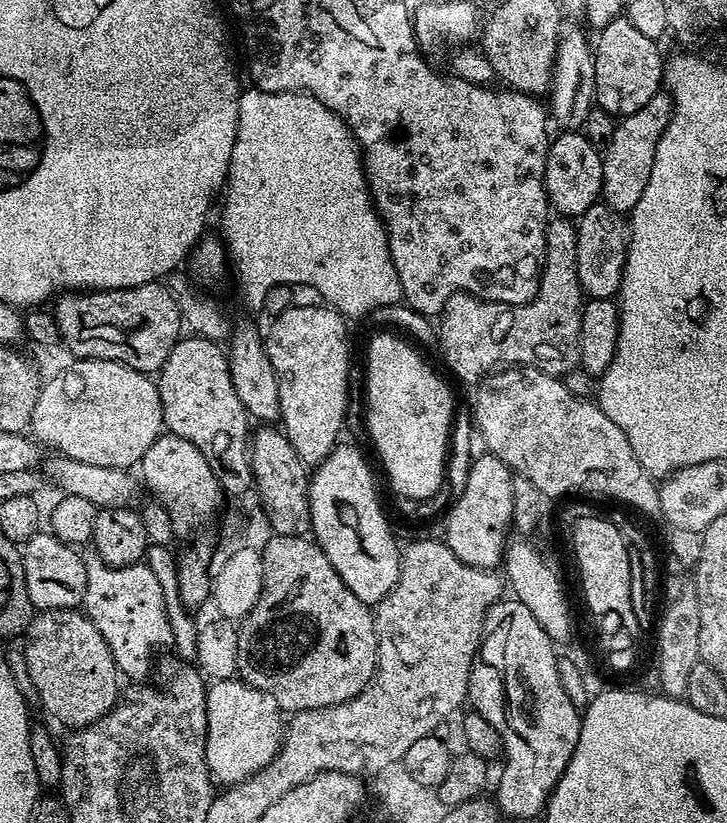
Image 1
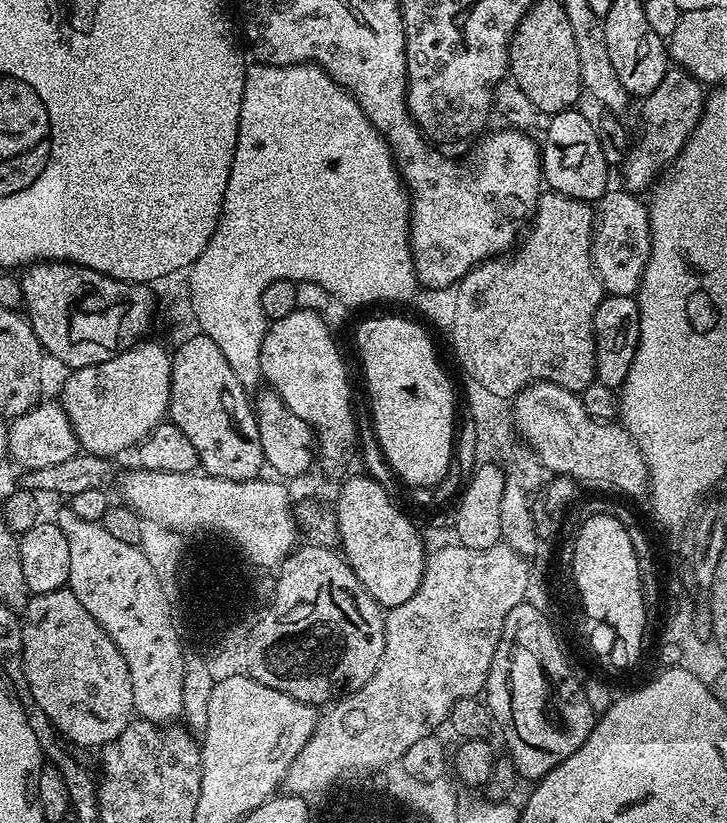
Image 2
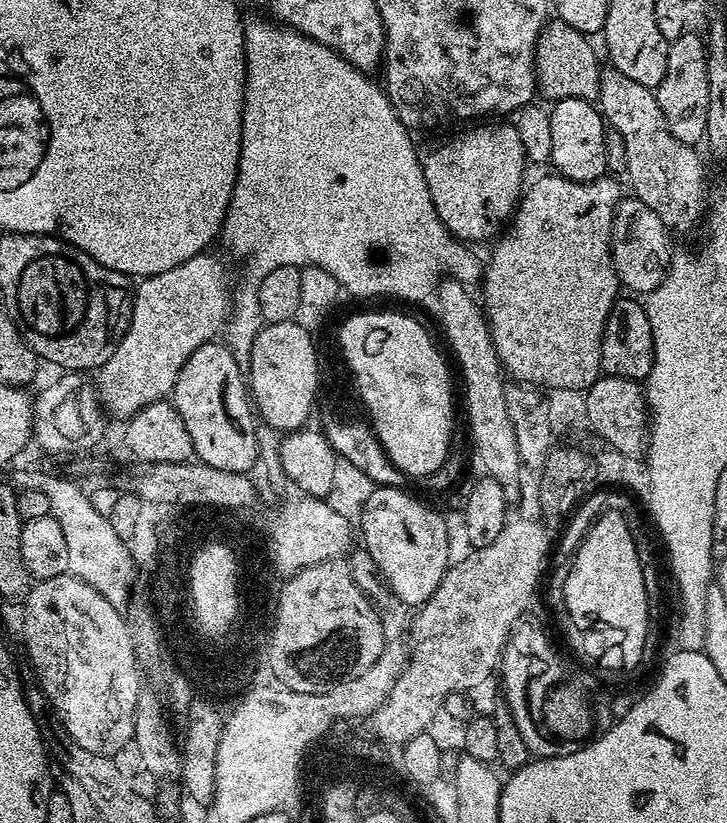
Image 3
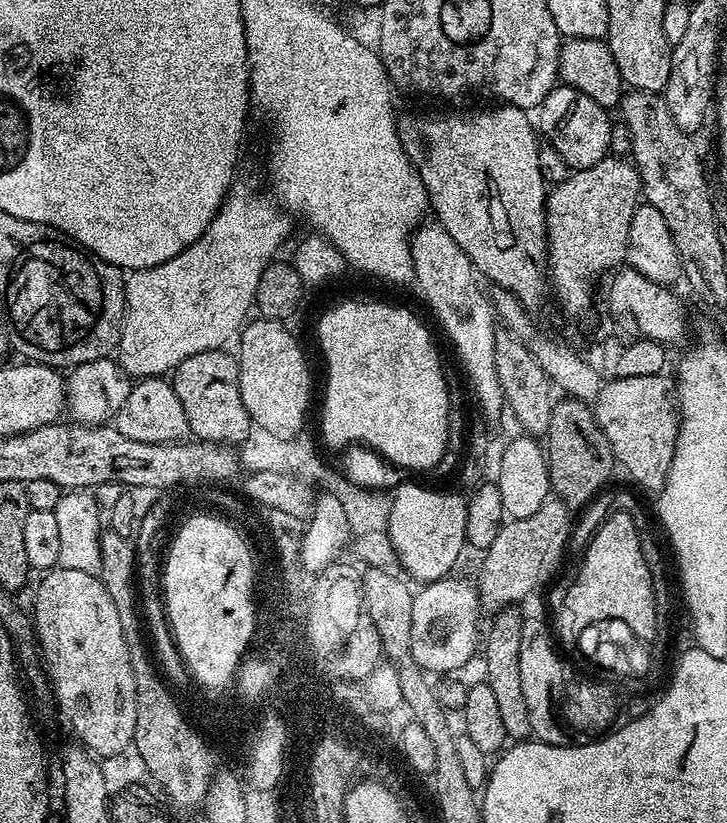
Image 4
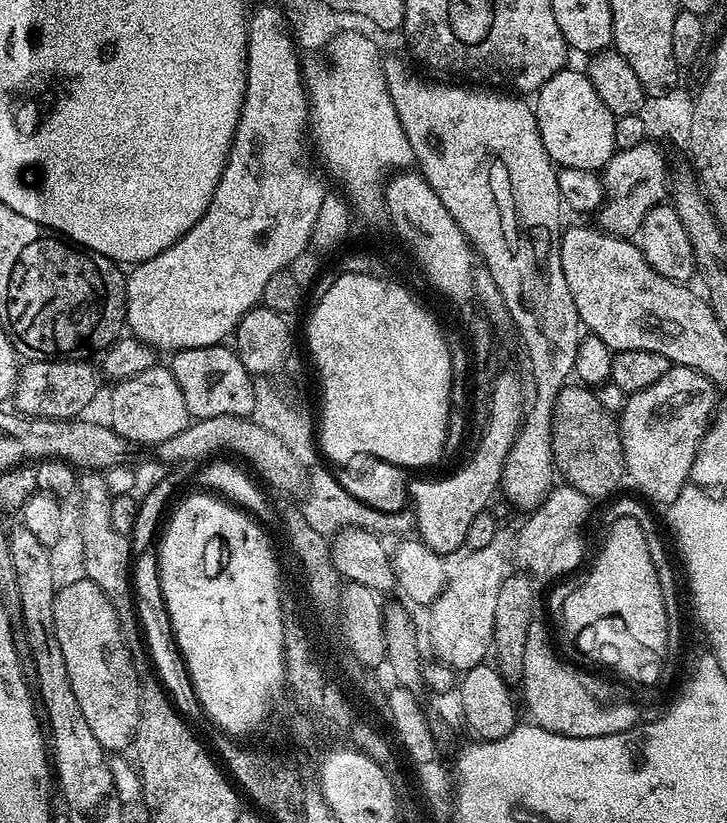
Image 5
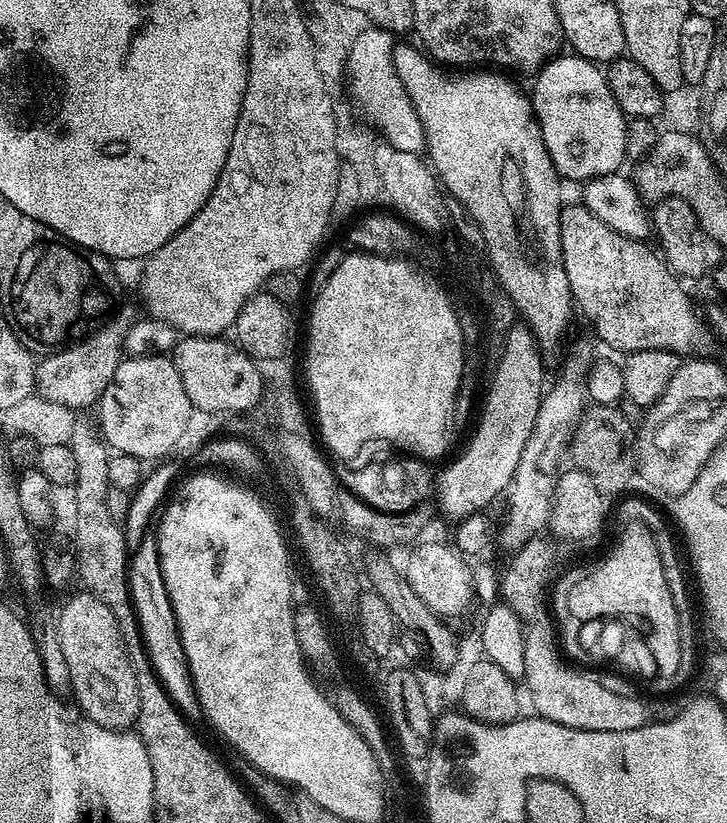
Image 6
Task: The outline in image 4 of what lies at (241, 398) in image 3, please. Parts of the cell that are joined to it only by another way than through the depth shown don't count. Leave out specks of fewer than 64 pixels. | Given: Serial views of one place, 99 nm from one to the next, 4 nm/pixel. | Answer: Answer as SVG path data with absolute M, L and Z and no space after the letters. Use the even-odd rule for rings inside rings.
M224 350L199 352L186 358L186 362L179 364L171 373L170 383L178 394L178 402L182 402L182 410L186 410L188 430L195 439L221 446L240 446L244 444L254 425L242 402L237 357L227 356L226 353Z

